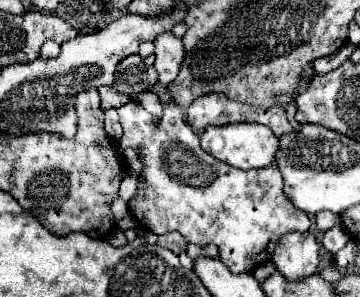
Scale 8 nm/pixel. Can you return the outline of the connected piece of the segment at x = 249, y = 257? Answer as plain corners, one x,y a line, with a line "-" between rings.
134,100
118,108
120,124
124,128
124,136
120,144
124,148
142,148
144,170
140,174
138,194
130,200
130,212
138,220
140,226
154,234
166,234
178,230
188,242
206,246
216,244
220,248
222,262
234,272
252,272
260,264
270,262
270,256
276,248
276,242
286,232
306,232
310,228
310,218
298,210
284,194
284,180
276,166
260,168
260,170
236,170
214,156
202,152
200,138
194,134
190,124
186,124
184,110
174,102
164,104
164,116
158,126
154,126
152,116

